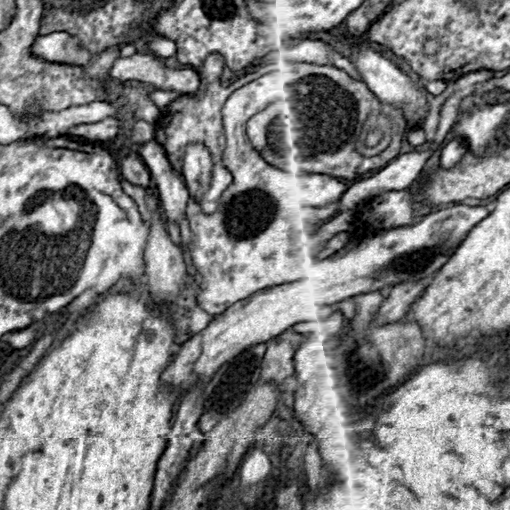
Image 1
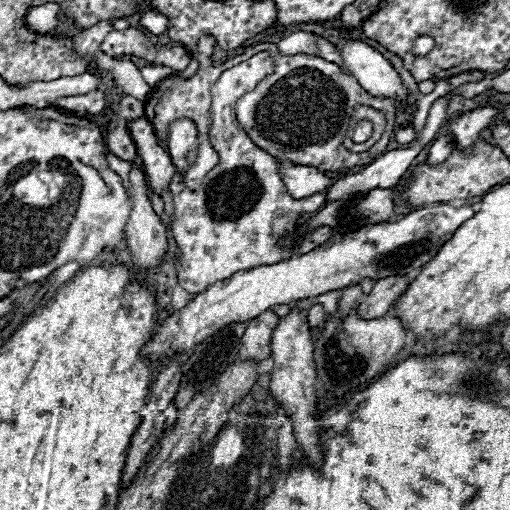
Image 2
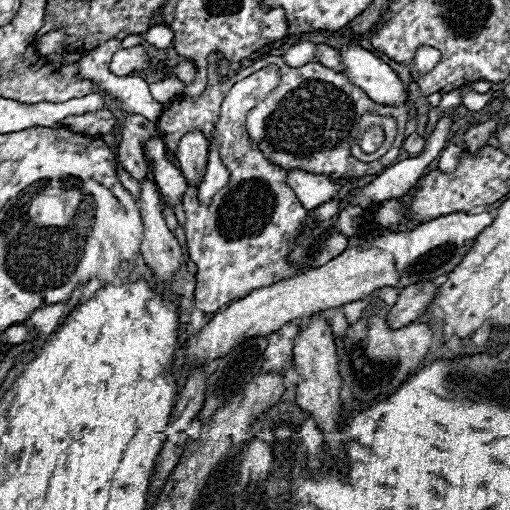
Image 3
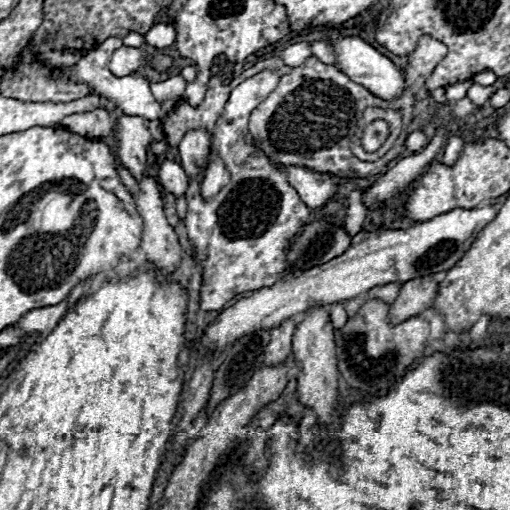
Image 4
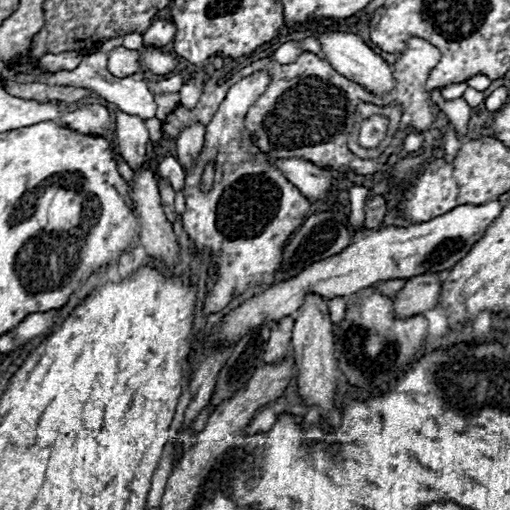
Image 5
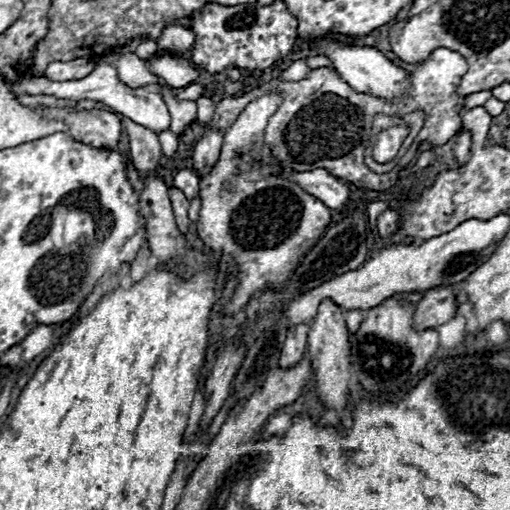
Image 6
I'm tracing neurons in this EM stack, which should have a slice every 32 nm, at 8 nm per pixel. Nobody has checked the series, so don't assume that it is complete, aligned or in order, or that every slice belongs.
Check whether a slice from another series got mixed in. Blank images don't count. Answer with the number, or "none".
none

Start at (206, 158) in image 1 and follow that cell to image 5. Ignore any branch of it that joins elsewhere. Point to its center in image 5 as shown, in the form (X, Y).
(190, 142)

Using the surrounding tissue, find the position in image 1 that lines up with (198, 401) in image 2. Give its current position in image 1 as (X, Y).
(223, 422)

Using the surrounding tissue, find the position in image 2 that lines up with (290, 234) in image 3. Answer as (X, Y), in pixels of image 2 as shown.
(276, 221)

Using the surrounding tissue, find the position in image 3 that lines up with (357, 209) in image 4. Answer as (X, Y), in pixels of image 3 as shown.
(354, 209)

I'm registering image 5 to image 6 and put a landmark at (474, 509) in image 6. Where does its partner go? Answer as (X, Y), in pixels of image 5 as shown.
(466, 491)

